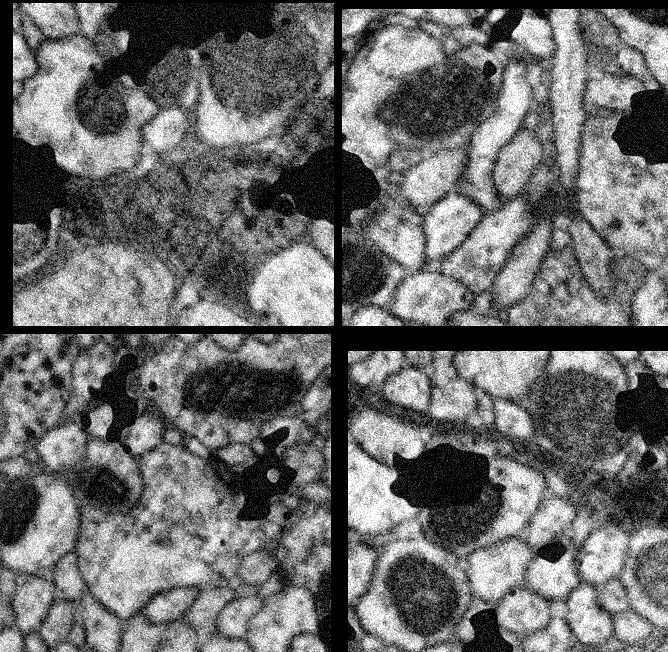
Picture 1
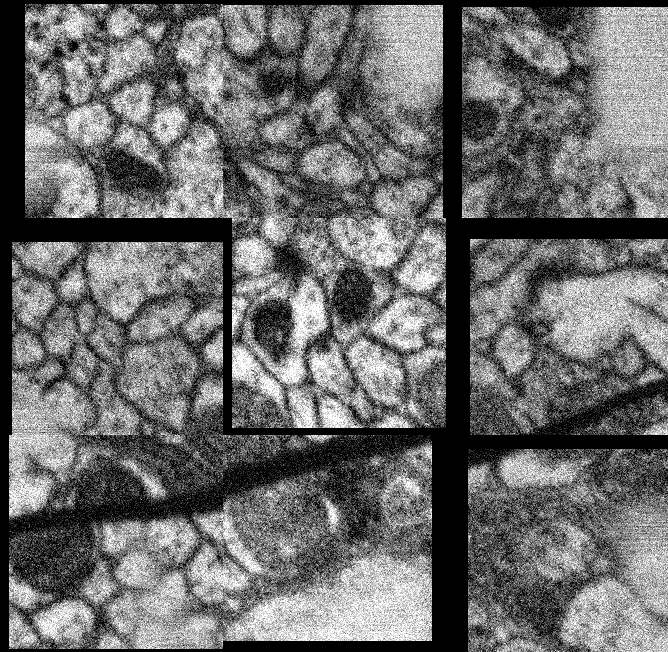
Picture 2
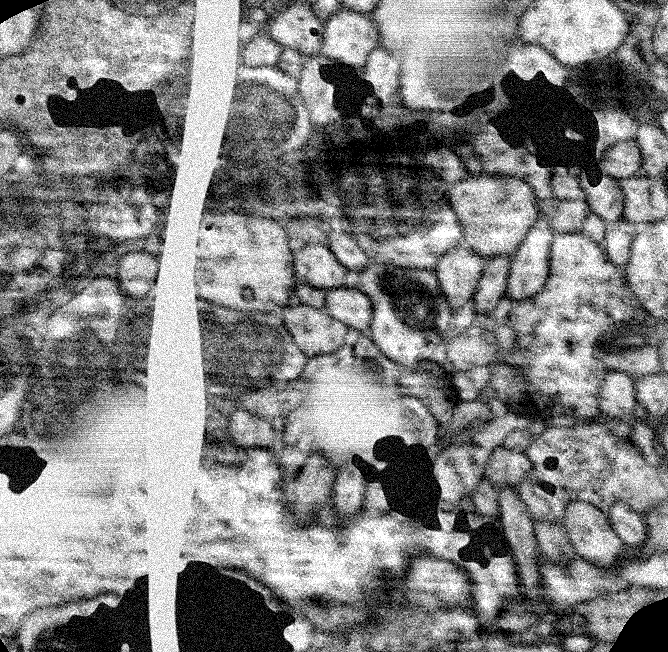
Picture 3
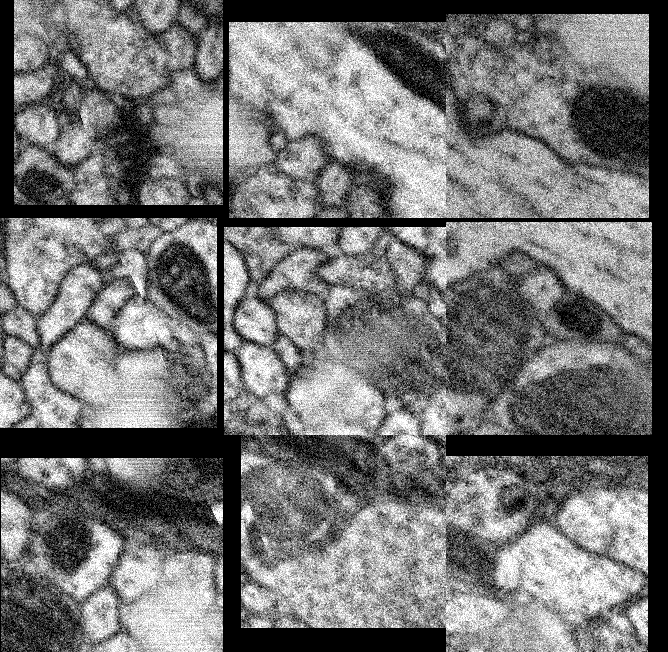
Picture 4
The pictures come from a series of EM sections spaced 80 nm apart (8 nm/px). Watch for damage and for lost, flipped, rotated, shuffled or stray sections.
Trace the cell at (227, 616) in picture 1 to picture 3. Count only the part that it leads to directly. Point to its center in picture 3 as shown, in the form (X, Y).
(457, 273)

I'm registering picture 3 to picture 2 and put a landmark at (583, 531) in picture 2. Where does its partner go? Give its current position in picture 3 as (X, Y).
(9, 290)

